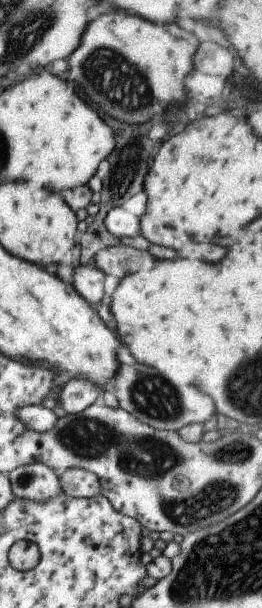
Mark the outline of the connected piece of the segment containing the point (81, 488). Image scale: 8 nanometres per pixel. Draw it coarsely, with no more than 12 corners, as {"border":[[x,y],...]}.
{"border":[[68,468],[58,477],[72,498],[100,493],[94,473]]}

